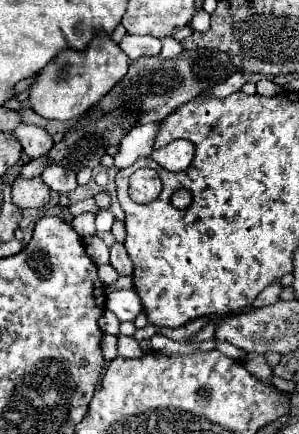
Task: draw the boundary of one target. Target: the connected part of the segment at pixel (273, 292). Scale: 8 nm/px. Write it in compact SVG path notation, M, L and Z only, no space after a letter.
M274 282L274 284L270 284L268 288L264 288L264 292L254 300L254 308L260 308L260 306L268 306L268 304L274 304L274 302L278 302L278 296L280 296L280 282Z

